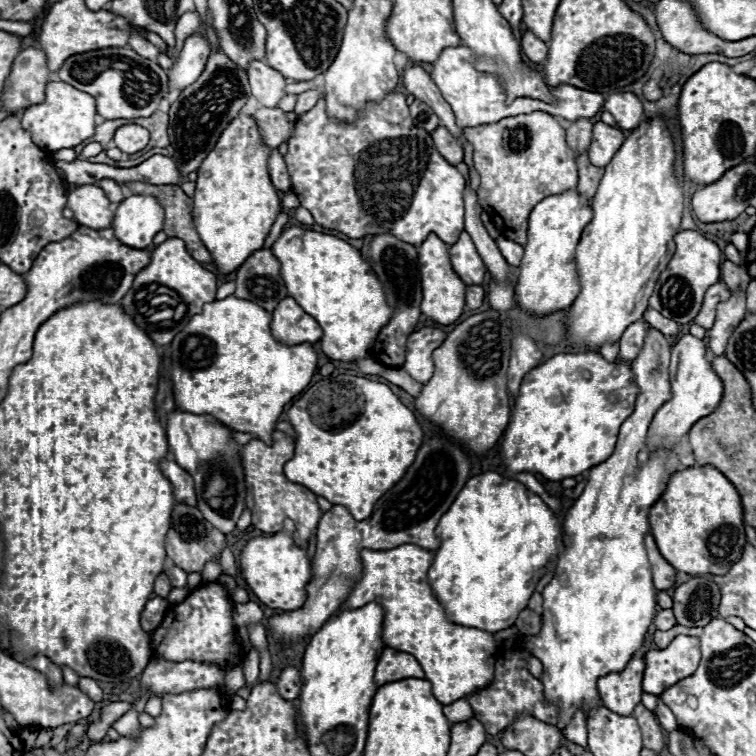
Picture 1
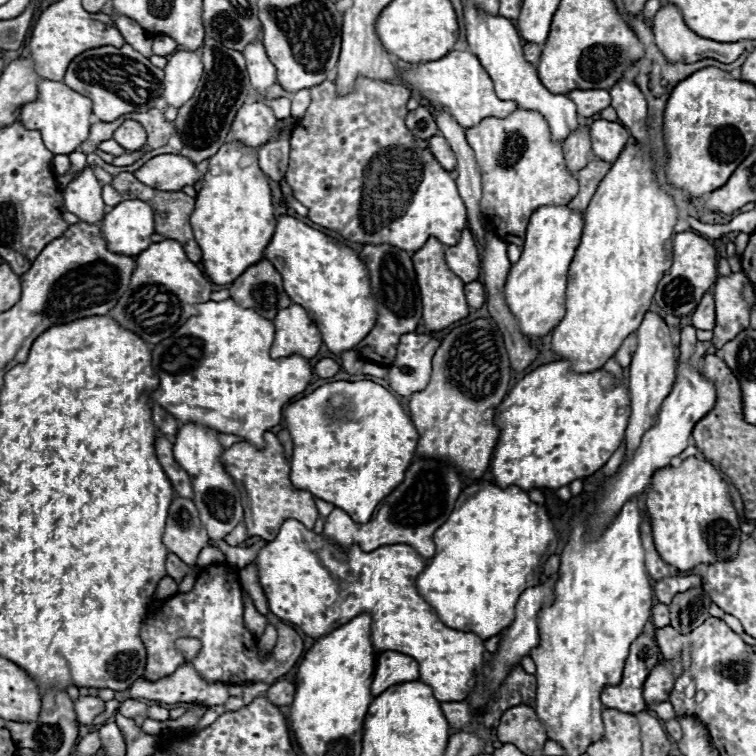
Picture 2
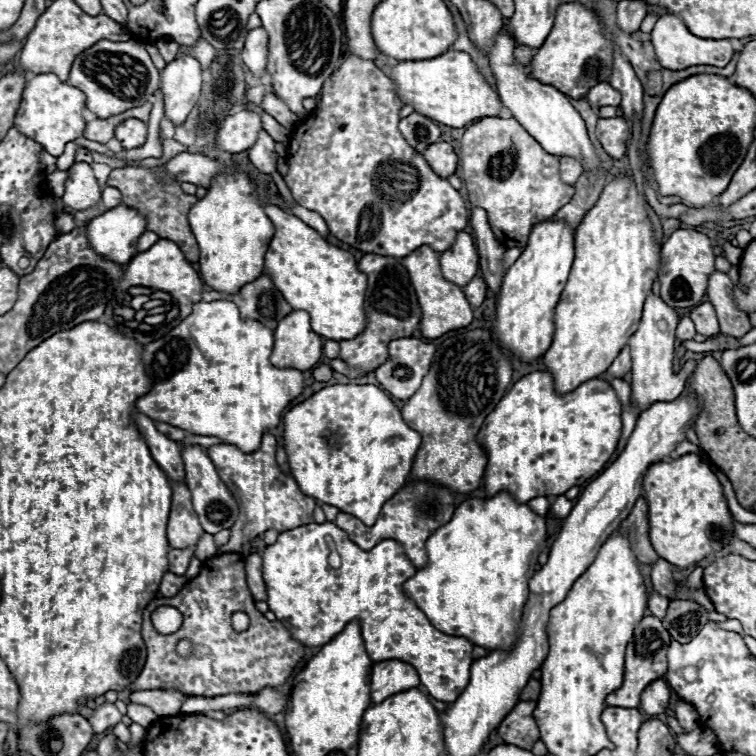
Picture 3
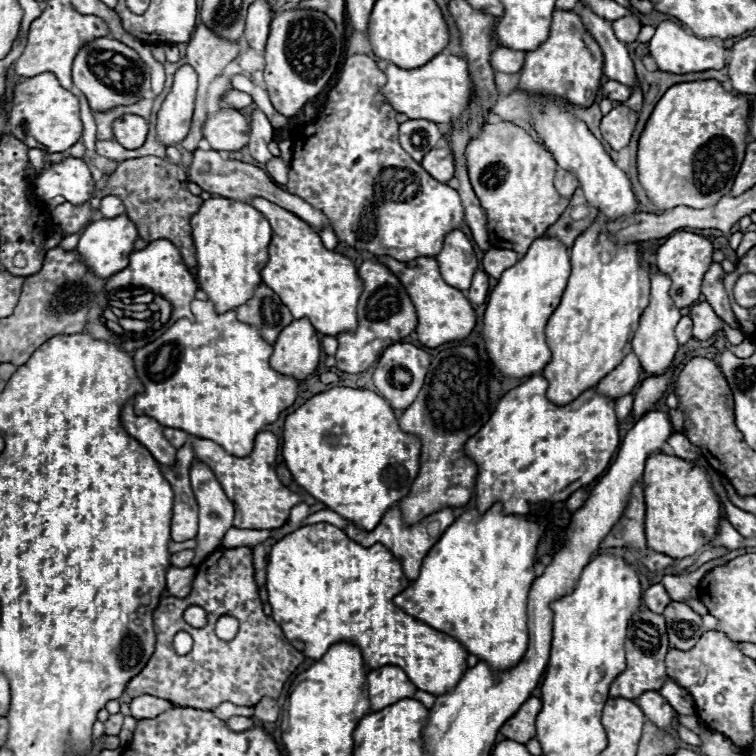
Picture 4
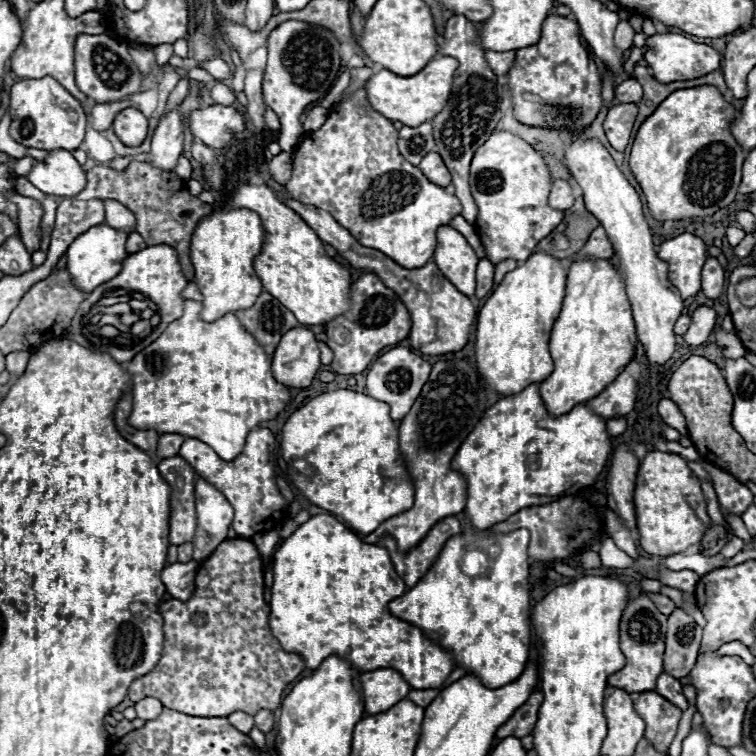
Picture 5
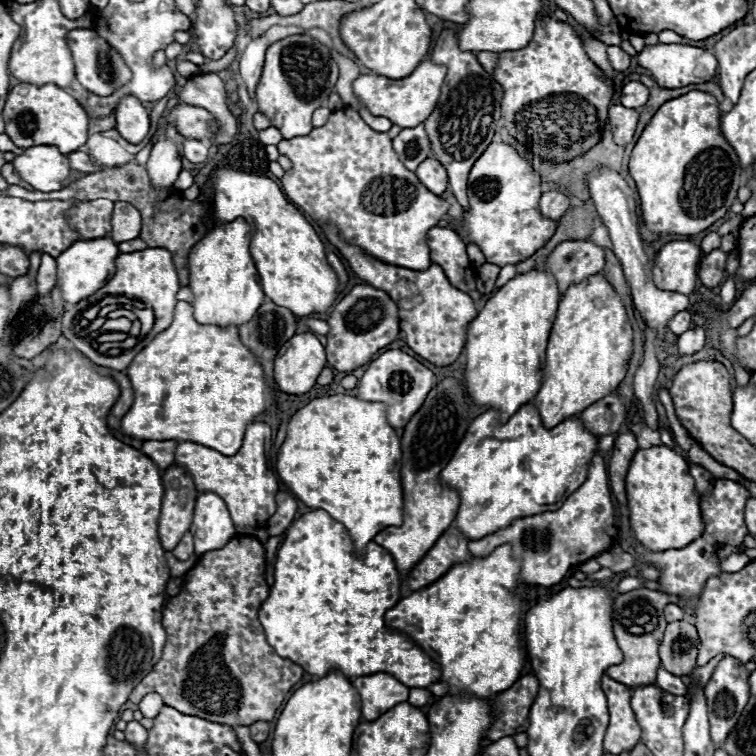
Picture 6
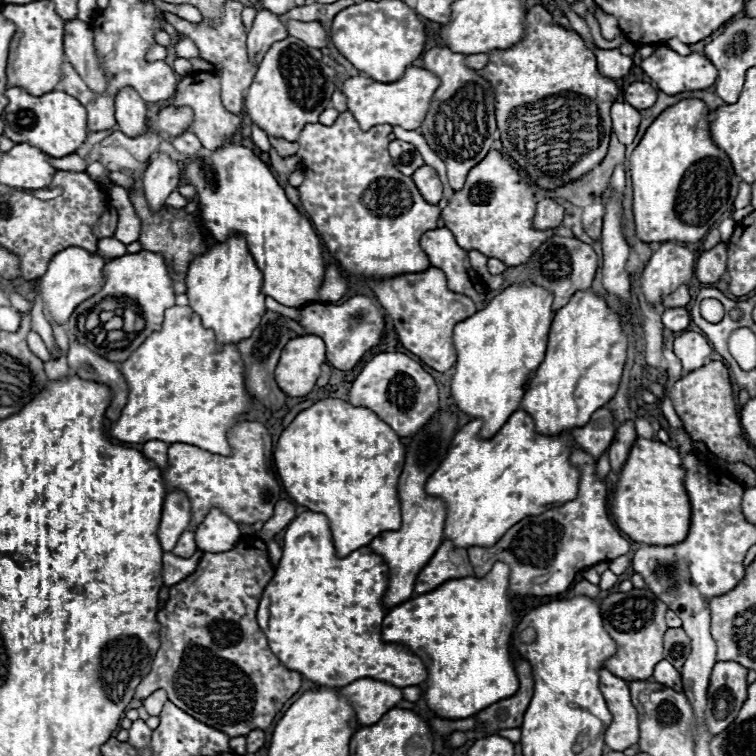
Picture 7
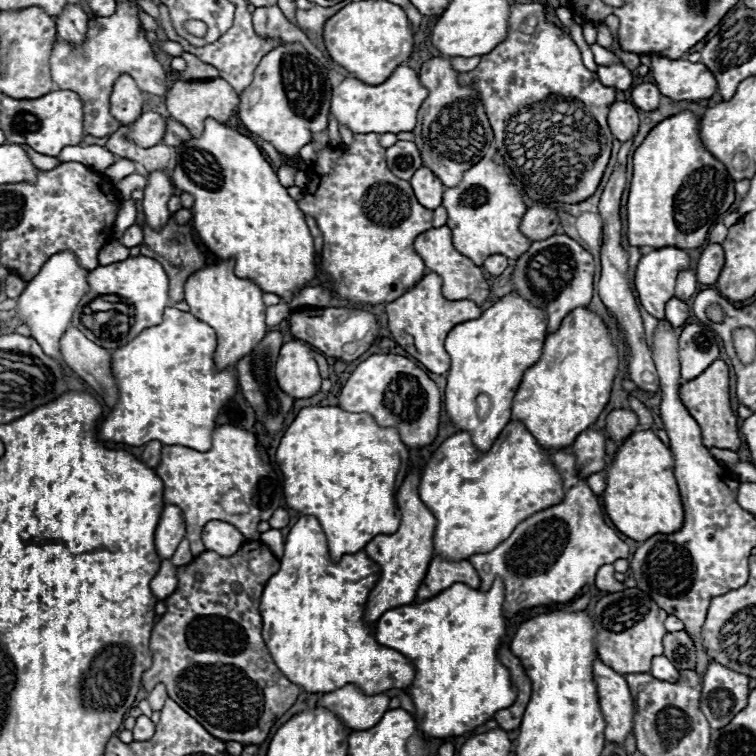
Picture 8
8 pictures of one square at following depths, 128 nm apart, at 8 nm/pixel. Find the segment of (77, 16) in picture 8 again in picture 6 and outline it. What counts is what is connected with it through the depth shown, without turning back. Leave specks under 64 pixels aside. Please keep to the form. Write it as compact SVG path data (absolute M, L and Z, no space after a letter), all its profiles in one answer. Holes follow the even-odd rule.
M74 28L74 30L68 32L66 40L68 40L68 48L70 48L72 58L74 58L76 78L92 94L110 96L124 82L128 82L132 78L132 72L124 64L124 60L116 54L116 50L104 50L104 46L108 46L108 44L94 30L90 30L90 28Z

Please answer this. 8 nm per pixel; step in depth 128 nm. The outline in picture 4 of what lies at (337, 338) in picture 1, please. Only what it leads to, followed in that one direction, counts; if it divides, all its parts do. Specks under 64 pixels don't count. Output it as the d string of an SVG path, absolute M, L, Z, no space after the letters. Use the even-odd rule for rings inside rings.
M256 196L250 206L260 210L272 226L270 258L262 268L262 282L272 288L282 304L292 312L296 320L308 318L312 326L328 336L340 334L340 330L356 328L356 304L362 294L362 282L350 258L324 248L318 232L292 212Z

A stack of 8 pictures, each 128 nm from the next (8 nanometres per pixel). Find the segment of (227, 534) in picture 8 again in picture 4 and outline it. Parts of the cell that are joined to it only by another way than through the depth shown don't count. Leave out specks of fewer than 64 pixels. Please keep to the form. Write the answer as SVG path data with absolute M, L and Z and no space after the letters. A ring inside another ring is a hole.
M194 460L190 468L190 480L196 502L200 506L200 530L196 536L198 544L194 548L196 556L192 560L192 564L198 566L220 546L226 530L232 526L234 504L226 498L222 486L216 482L208 466L200 466L200 462Z

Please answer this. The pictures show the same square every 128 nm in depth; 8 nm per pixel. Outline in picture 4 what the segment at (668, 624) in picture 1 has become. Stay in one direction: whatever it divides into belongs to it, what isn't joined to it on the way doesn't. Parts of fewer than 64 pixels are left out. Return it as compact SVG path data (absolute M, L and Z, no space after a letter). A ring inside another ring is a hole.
M662 584L650 586L650 588L644 592L642 600L644 600L644 606L648 606L648 608L650 608L652 612L656 612L656 614L662 614L664 608L672 602L670 596L666 594L666 590L662 588Z

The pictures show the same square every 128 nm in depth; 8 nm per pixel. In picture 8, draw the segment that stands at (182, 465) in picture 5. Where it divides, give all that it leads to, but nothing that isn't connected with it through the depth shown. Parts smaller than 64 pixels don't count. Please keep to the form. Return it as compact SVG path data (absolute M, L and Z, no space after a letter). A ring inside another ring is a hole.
M164 506L164 512L160 516L156 536L154 536L158 556L162 560L168 560L182 540L184 540L182 510L178 506Z

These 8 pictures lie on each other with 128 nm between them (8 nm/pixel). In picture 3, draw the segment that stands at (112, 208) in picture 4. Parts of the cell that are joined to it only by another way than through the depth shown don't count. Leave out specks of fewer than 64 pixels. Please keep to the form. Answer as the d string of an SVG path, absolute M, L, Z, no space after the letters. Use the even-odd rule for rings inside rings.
M104 188L102 192L102 204L106 210L112 210L122 204L122 194L116 188Z

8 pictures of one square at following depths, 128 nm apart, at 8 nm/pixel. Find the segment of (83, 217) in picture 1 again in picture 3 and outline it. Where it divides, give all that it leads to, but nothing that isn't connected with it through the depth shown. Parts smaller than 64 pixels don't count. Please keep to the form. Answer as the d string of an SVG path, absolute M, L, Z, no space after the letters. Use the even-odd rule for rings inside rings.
M74 162L70 176L64 182L64 204L72 210L86 210L100 200L100 186L94 178L90 164Z

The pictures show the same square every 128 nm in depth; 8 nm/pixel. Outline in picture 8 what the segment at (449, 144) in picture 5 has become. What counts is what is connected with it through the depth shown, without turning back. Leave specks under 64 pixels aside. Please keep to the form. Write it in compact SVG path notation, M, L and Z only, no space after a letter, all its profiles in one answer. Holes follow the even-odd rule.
M432 58L420 68L420 82L430 94L422 104L422 144L418 148L424 166L430 168L448 188L456 186L464 170L484 158L494 138L476 90L460 86L456 74L458 72L452 70L448 58Z

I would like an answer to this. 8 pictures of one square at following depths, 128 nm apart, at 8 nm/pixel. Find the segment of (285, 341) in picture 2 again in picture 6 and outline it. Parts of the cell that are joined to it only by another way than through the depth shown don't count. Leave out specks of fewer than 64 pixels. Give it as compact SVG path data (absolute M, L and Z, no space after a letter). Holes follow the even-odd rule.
M310 332L292 336L276 354L274 378L282 392L306 394L326 366L326 352Z

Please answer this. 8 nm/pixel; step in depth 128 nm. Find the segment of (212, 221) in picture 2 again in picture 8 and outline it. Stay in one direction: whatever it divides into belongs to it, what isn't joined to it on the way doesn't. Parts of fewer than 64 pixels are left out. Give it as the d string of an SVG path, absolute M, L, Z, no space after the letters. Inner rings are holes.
M232 260L216 262L214 266L206 266L192 274L186 282L186 304L198 320L212 326L218 334L218 348L214 352L214 364L218 370L236 366L266 334L266 306L262 302L262 290L250 280L236 278Z

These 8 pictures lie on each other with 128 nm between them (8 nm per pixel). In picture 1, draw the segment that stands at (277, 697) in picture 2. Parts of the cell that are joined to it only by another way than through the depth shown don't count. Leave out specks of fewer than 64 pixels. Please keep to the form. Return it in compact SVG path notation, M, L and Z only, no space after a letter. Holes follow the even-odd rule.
M286 668L278 682L276 682L276 692L284 698L284 700L294 700L300 694L300 686L302 686L302 678L300 672L296 668Z

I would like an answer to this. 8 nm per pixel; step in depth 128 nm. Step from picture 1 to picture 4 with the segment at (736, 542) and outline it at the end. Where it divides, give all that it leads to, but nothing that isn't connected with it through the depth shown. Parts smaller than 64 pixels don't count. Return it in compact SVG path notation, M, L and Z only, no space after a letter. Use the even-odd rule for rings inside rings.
M656 452L646 460L642 486L646 500L644 530L650 550L670 558L686 558L696 554L716 536L720 504L706 474L692 462Z

